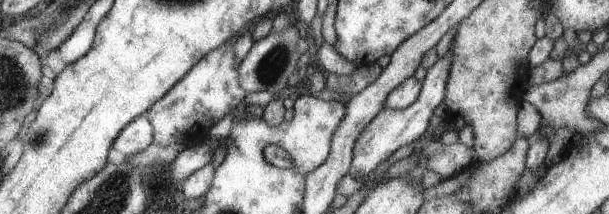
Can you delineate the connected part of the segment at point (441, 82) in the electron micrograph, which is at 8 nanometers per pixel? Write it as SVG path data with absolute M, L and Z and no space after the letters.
M449 49L442 58L430 68L426 69L423 92L419 99L406 109L390 109L385 107L364 129L355 141L353 160L349 174L355 179L370 176L377 166L389 158L396 150L418 140L427 130L434 110L445 100L445 91L449 71L453 62L453 53Z

